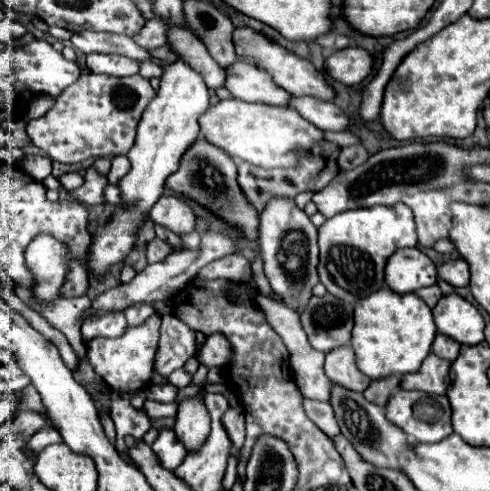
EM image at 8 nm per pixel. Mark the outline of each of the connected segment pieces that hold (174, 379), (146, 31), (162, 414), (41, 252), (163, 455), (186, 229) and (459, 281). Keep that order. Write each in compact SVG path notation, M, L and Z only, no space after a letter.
M178 368L178 370L174 370L172 372L172 376L168 378L174 386L178 386L178 388L184 388L184 386L188 386L190 382L192 382L192 374L190 372L186 372L184 368Z
M152 18L144 24L146 28L142 28L140 36L134 36L136 42L140 42L140 46L144 46L146 50L164 46L168 40L168 26L166 22L162 22L160 18Z
M146 400L144 402L144 410L148 412L150 418L172 418L176 414L176 402L172 404L162 404L162 402L152 402L152 400Z
M38 236L28 244L26 264L32 268L36 276L34 292L40 300L56 300L58 288L64 282L66 274L66 248L52 240L52 236Z
M160 428L158 430L158 438L152 444L152 450L156 452L156 456L160 458L160 462L168 470L176 470L182 464L184 456L186 456L184 444L176 438L174 430L170 430L170 428Z
M162 196L150 210L150 220L172 230L178 236L190 234L196 230L196 216L184 198Z
M462 258L448 260L446 264L442 264L438 268L438 276L442 280L446 280L448 284L452 284L452 286L468 286L468 282L470 282L470 266Z

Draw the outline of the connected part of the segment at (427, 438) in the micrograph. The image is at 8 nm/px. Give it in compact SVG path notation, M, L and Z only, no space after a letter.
M396 390L388 404L386 404L386 418L400 430L404 430L410 438L414 438L420 444L430 444L430 442L440 442L446 436L452 434L452 424L450 424L450 404L446 396L436 396L436 394L426 394L426 392L408 392L408 390Z

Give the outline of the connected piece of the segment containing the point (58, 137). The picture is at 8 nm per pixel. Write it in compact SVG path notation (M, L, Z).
M106 74L80 76L56 98L56 104L42 118L26 124L26 132L34 146L62 164L78 164L102 156L124 156L134 146L140 116L154 96L156 90L150 80L140 74L124 78Z

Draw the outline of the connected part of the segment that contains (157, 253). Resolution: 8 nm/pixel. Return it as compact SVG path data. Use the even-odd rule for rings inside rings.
M154 238L154 240L148 244L146 260L148 260L148 264L152 264L152 262L160 262L160 260L164 260L170 252L172 252L172 250L168 248L168 244L164 244L164 242L160 242L158 238Z

